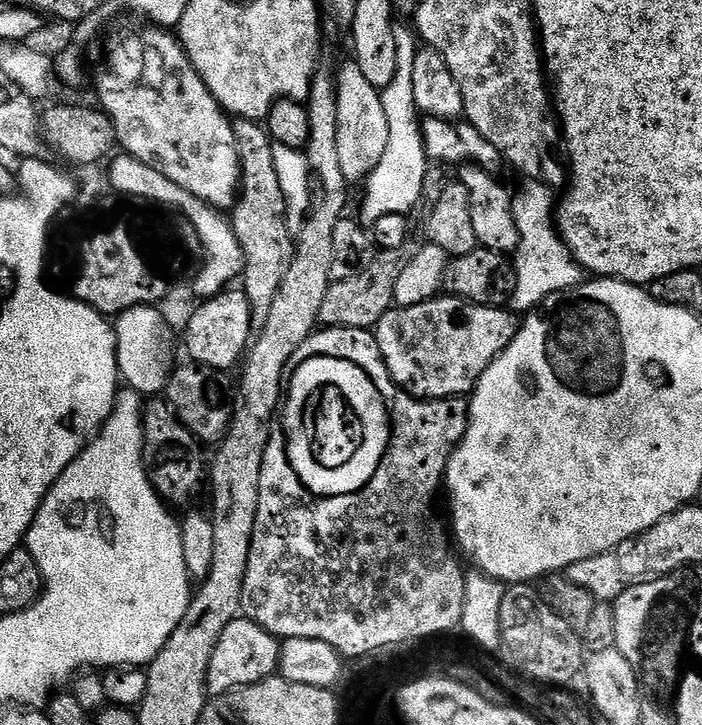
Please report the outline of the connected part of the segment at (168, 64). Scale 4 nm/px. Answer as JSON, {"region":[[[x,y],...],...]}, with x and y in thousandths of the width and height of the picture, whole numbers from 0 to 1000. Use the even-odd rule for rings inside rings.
{"region":[[[205,36],[211,39],[171,39],[160,50],[160,57],[154,61],[154,68],[148,72],[148,84],[137,94],[137,132],[141,148],[160,164],[160,172],[165,181],[165,197],[181,214],[197,218],[197,223],[208,223],[214,234],[225,234],[225,240],[236,240],[242,251],[259,257],[276,273],[282,273],[291,281],[309,290],[325,290],[335,283],[342,268],[342,214],[336,200],[336,186],[330,179],[332,167],[326,156],[315,149],[312,141],[299,130],[293,113],[274,94],[274,87],[268,84],[268,77],[262,72],[262,65],[255,54],[238,39],[224,39],[221,36]]]}

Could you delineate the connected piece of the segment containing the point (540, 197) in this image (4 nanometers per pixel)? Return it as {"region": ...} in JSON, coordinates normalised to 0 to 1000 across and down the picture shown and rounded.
{"region":[[[748,247],[745,252],[741,261],[734,261],[729,273],[732,306],[738,306],[741,332],[732,349],[738,394],[729,407],[728,423],[736,432],[751,433],[779,408],[795,408],[801,403],[825,397],[835,377],[798,323],[795,303],[789,297],[789,276],[786,281],[788,261],[765,248]]]}

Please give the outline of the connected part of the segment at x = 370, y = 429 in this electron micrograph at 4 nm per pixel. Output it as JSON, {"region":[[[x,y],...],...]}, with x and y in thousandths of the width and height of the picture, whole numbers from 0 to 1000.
{"region":[[[450,486],[442,488],[436,499],[425,499],[419,510],[409,510],[405,520],[402,572],[396,579],[396,588],[402,593],[405,629],[416,637],[416,646],[425,648],[430,668],[444,681],[450,681],[452,687],[462,681],[464,687],[473,687],[476,679],[486,684],[516,676],[524,668],[527,657],[536,654],[541,640],[547,637],[561,563],[553,552],[550,535],[541,535],[533,521],[519,519],[530,499],[533,497],[521,499],[521,494],[513,499],[513,494]]]}

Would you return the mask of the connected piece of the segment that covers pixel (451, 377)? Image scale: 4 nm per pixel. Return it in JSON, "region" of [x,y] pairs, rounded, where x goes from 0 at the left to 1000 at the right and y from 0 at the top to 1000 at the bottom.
{"region":[[[628,406],[620,408],[615,414],[595,417],[595,422],[578,422],[577,425],[568,422],[557,423],[533,451],[533,462],[538,472],[541,492],[550,499],[550,510],[556,510],[556,521],[561,521],[561,527],[567,534],[578,538],[585,546],[593,548],[594,552],[642,552],[645,549],[665,548],[678,539],[678,528],[684,526],[687,516],[704,501],[707,492],[721,483],[721,477],[726,477],[731,466],[739,461],[742,443],[739,440],[734,441],[734,439],[736,440],[722,423],[699,425],[697,419],[672,419],[667,414],[655,414],[650,408]]]}

